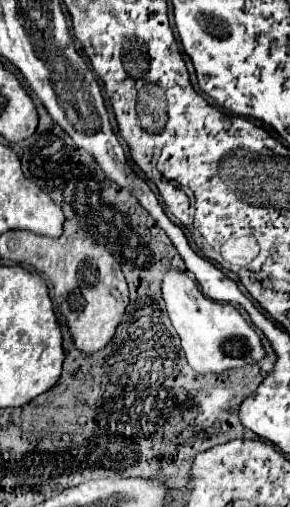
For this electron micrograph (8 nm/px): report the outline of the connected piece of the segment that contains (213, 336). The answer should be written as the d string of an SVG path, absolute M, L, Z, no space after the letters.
M168 269L162 279L162 297L166 303L168 319L180 335L186 361L198 373L222 373L226 369L258 363L264 357L258 333L244 321L238 309L202 295L186 273Z

